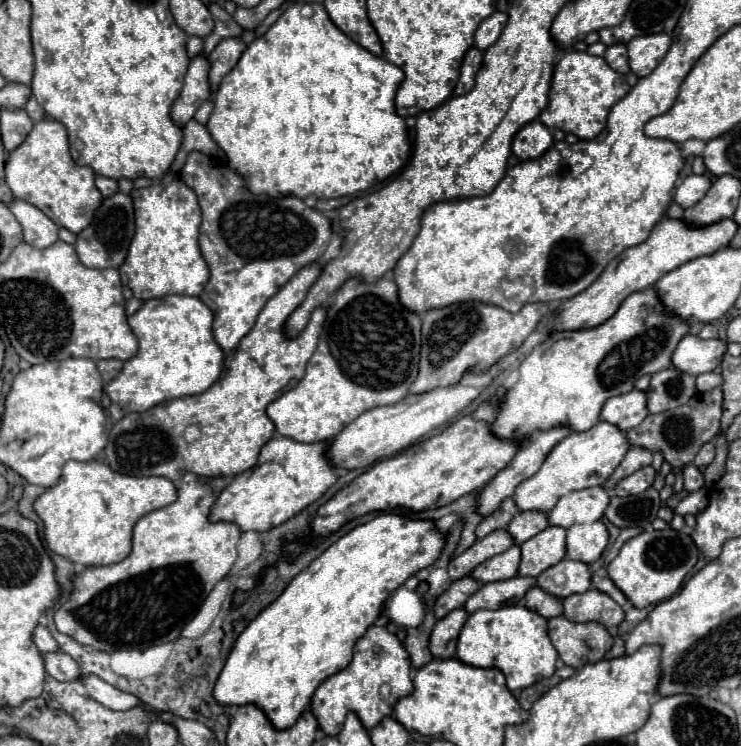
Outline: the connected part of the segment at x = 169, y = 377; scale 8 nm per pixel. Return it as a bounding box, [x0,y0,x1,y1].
[105,294,223,412]

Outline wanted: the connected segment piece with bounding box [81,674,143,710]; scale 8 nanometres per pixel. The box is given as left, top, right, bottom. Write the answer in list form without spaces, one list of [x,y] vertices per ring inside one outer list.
[[[91,674],[83,676],[81,684],[87,688],[87,692],[93,700],[101,702],[103,706],[107,706],[111,710],[131,710],[133,706],[143,706],[143,702],[135,694],[121,692],[97,676],[91,676]]]

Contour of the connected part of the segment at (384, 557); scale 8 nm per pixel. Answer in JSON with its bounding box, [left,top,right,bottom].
[213,512,445,730]

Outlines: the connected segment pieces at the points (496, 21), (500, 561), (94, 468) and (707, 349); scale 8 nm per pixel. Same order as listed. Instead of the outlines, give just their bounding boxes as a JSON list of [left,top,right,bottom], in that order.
[[475,12,507,52],[471,544,521,584],[35,460,177,566],[671,334,725,376]]

